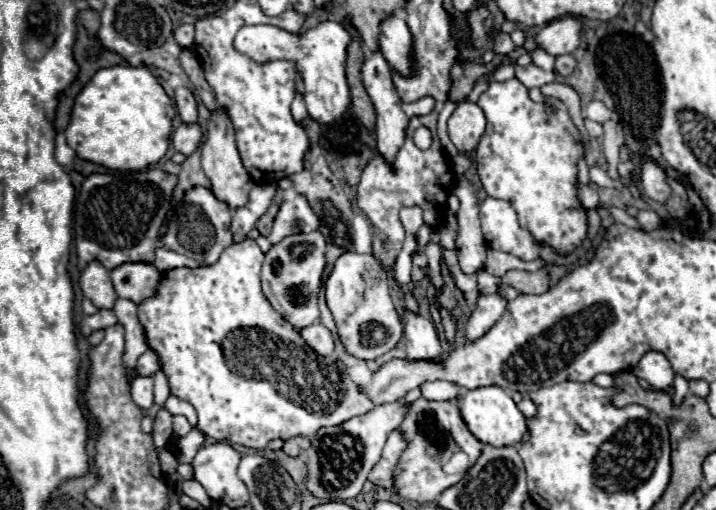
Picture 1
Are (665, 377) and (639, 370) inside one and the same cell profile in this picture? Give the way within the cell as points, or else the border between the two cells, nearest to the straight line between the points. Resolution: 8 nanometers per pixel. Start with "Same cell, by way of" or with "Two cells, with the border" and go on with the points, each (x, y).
Same cell, by way of (651, 374)

